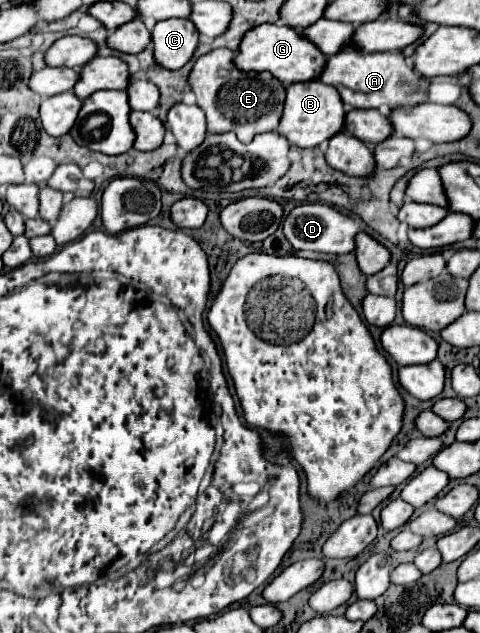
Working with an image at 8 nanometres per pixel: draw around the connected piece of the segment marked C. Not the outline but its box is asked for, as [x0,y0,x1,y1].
[151,20,197,70]

